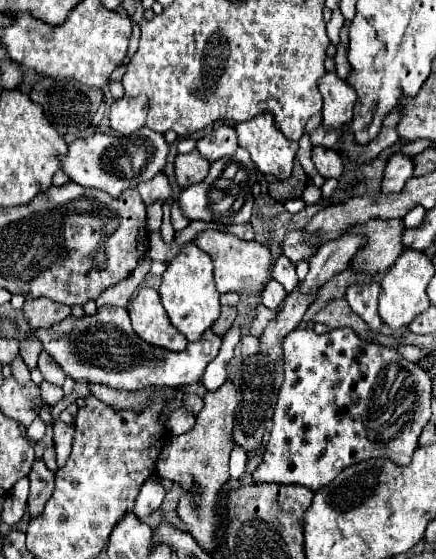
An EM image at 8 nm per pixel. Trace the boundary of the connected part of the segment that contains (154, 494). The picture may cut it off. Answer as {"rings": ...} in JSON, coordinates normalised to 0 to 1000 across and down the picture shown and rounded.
{"rings":[[[342,853],[333,860],[333,868],[323,871],[319,878],[319,889],[310,893],[310,907],[305,907],[305,918],[328,928],[337,921],[346,921],[351,914],[360,914],[369,907],[378,893],[378,875],[369,871],[369,864],[356,860],[356,853]]]}

